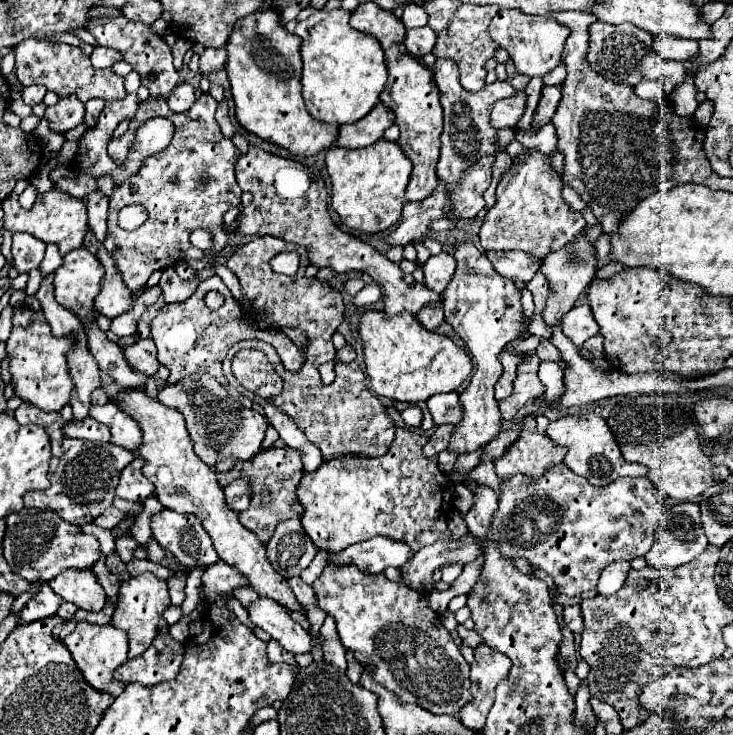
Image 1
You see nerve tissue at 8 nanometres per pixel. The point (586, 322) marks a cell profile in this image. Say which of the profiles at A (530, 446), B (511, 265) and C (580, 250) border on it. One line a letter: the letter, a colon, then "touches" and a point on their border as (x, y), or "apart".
A: apart
B: apart
C: touches (565, 314)

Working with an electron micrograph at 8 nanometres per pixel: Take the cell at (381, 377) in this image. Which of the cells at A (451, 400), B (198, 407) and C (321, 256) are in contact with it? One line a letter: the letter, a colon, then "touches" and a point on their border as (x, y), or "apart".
A: touches (441, 393)
B: apart
C: touches (398, 314)

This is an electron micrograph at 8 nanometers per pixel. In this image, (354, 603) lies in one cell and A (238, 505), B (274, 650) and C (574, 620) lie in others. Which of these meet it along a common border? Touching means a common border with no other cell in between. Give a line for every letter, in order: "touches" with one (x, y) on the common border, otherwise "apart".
A: apart
B: apart
C: apart

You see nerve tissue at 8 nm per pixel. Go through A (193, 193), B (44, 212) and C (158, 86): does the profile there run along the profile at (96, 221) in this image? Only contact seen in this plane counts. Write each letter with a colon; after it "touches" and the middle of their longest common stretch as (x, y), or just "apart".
A: touches (106, 219)
B: touches (86, 212)
C: apart

